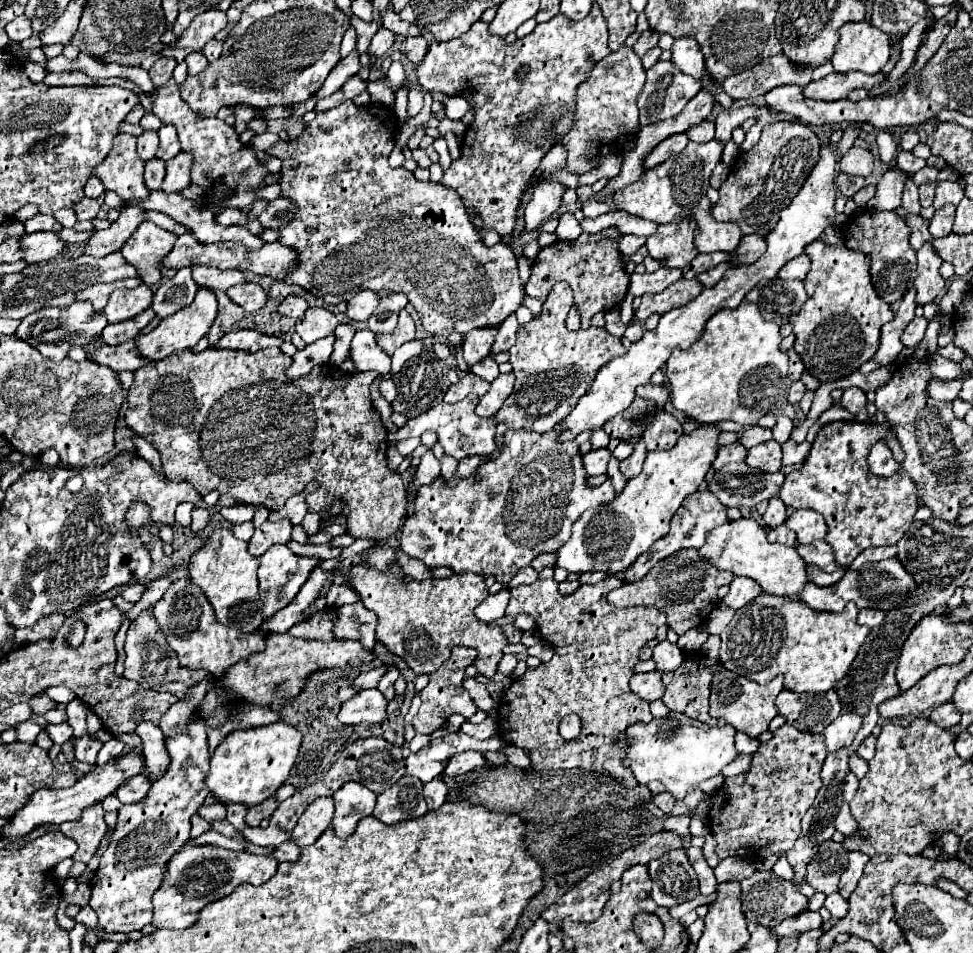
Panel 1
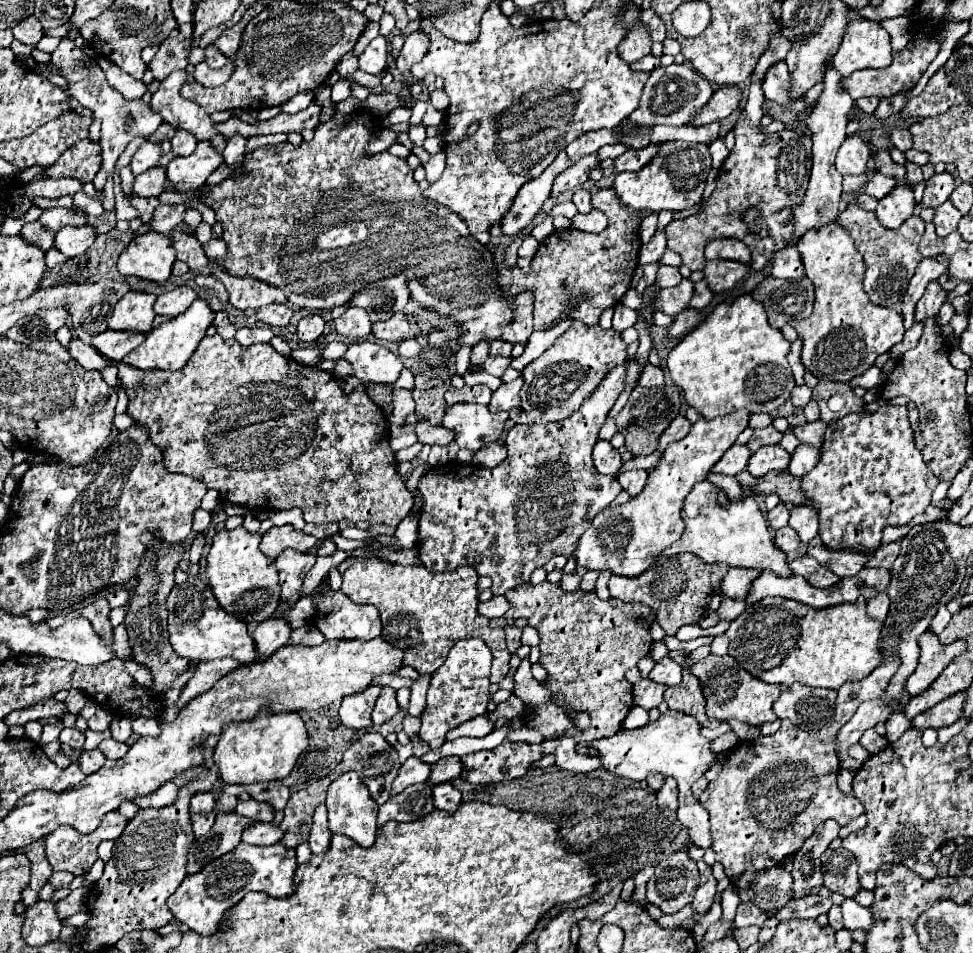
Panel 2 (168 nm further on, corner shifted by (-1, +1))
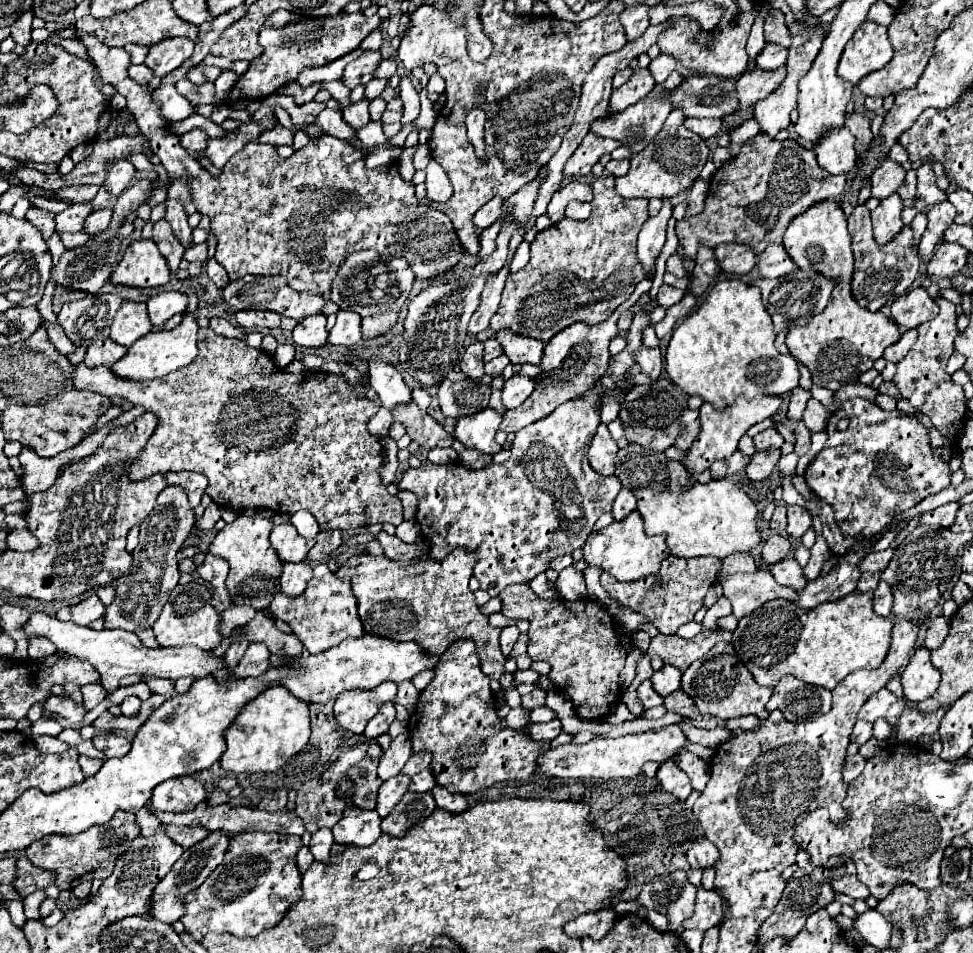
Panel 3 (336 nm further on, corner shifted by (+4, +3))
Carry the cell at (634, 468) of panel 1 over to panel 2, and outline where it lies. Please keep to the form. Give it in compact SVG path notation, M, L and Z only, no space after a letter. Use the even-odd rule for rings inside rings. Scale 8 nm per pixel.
M626 470L626 472L618 474L618 482L630 494L630 498L634 498L642 492L642 488L646 484L646 478L648 478L646 470Z

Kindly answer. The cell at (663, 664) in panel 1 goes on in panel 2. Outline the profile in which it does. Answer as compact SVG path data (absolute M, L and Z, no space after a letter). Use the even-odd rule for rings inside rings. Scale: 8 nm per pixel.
M664 656L656 666L654 670L650 672L650 678L658 684L664 684L664 686L676 686L680 684L682 680L682 666L676 664L672 658Z

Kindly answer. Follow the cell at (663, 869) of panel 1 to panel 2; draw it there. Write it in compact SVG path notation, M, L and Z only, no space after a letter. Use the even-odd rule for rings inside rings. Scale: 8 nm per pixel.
M676 852L654 868L654 876L648 882L648 902L664 914L674 914L692 902L698 884L696 862L686 852Z

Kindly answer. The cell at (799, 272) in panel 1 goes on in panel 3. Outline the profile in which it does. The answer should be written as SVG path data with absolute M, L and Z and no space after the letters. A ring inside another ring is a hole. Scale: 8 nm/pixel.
M769 244L757 258L761 258L757 266L763 278L781 278L797 270L797 264L789 258L783 244Z

